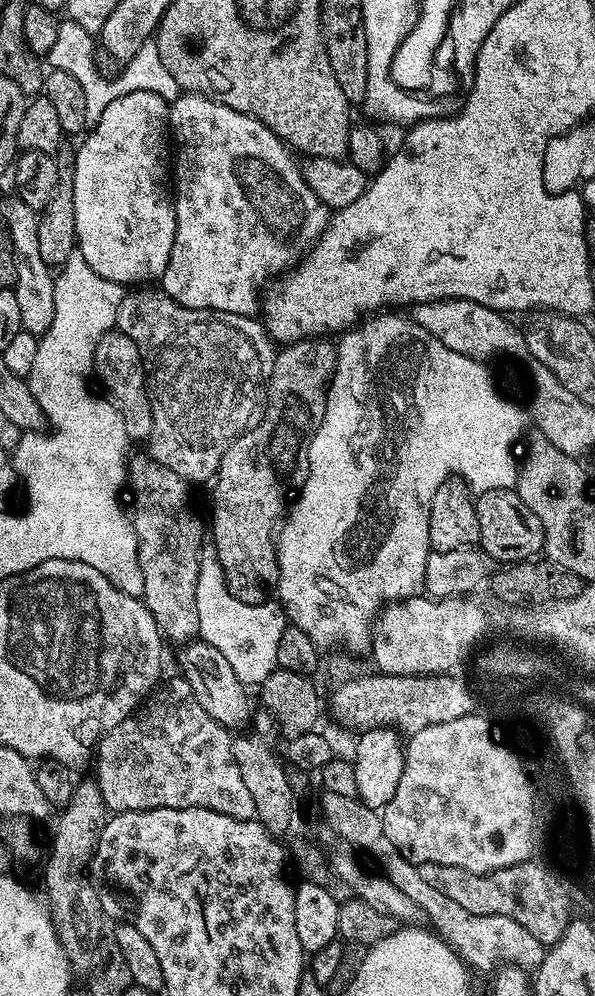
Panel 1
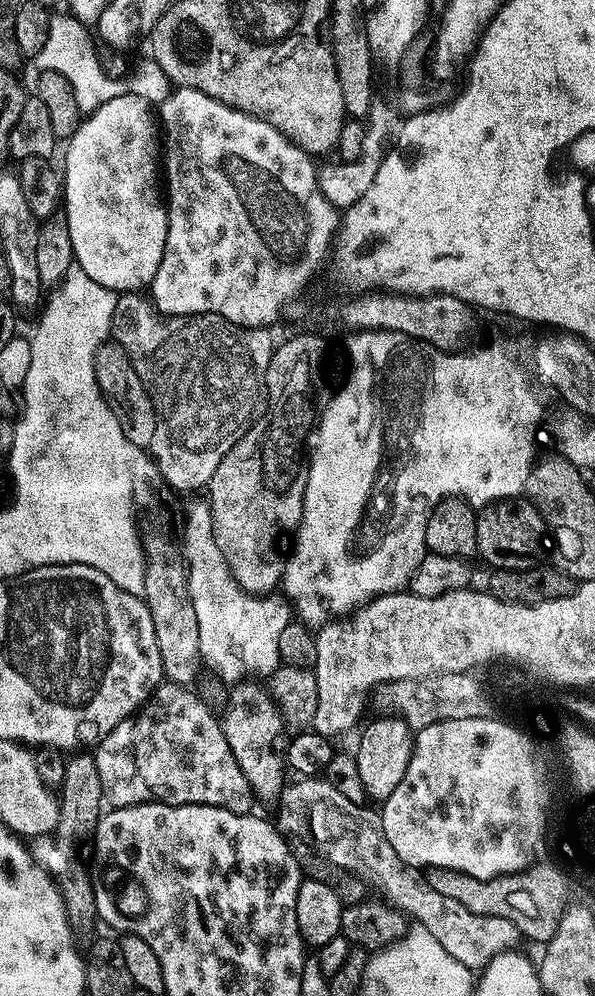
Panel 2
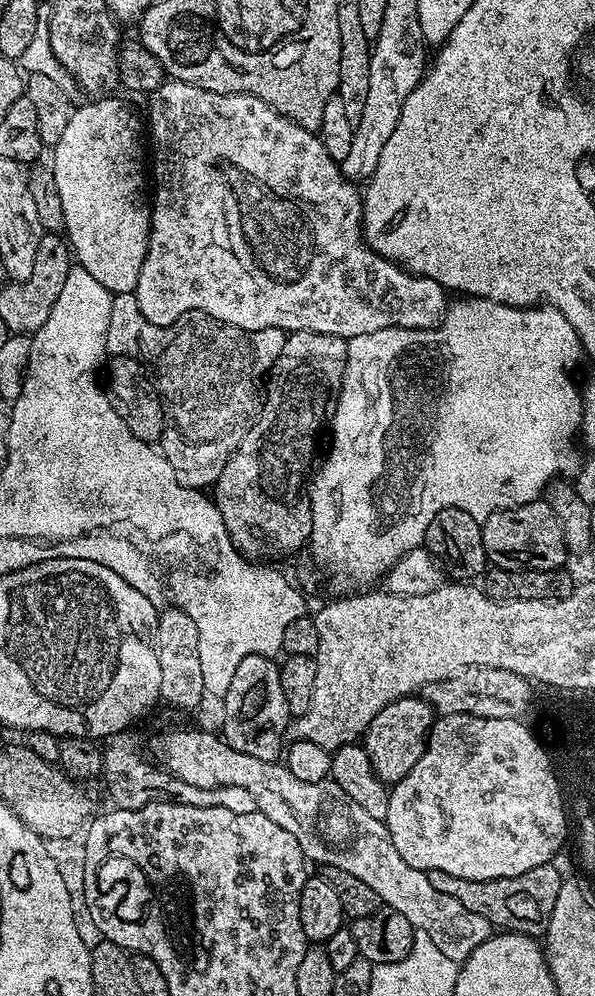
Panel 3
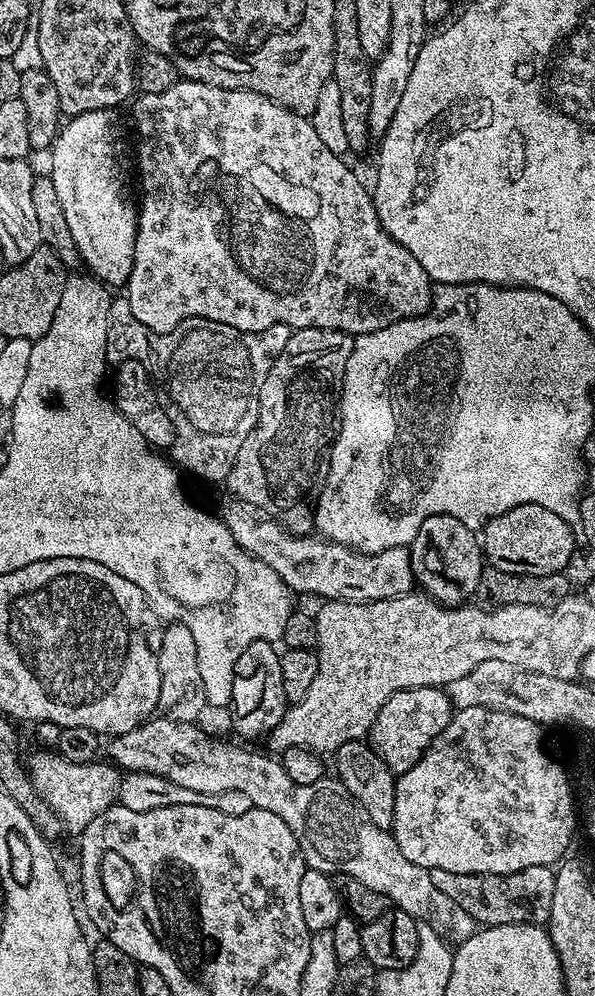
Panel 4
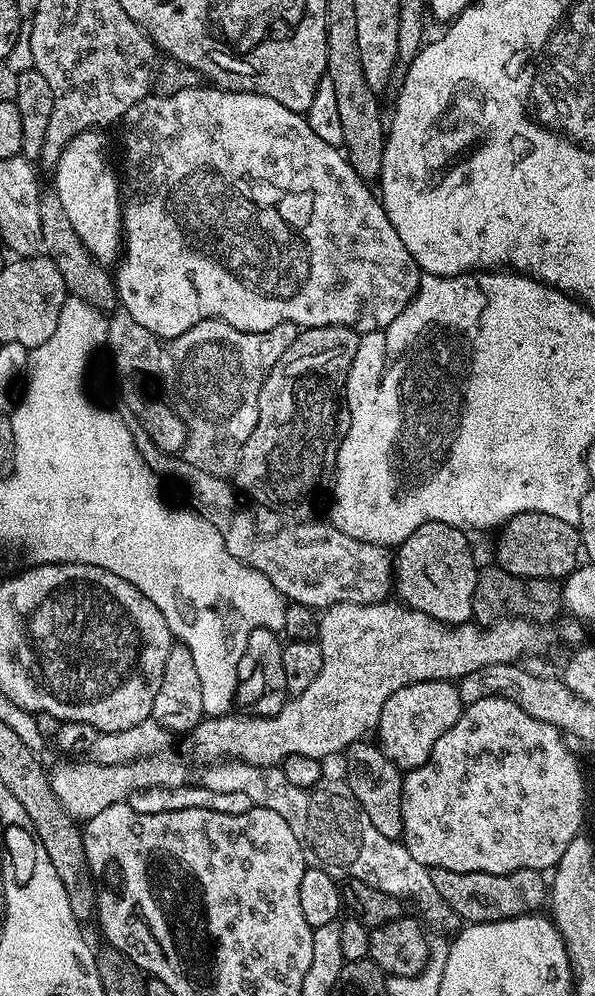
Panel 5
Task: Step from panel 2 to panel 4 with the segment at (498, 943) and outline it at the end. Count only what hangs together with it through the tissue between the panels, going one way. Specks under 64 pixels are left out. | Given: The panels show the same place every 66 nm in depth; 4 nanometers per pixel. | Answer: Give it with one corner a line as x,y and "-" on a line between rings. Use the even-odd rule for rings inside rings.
149,718
134,730
121,736
111,737
106,752
113,756
115,767
128,772
142,772
155,774
172,784
182,786
186,790
198,790
198,794
226,794
227,792
241,792
250,798
252,807
270,810
270,814
278,814
286,826
300,843
300,851
304,854
304,863
307,867
327,872
329,874
343,874
350,878
358,878
358,882
370,886
370,890
378,890
399,911
410,914
421,924
428,924
434,934
438,934
449,946
458,946
466,942
478,931
478,925
458,902
446,898
446,894
434,887
430,882
428,869
410,862
402,850
398,850
398,842
392,837
391,831
374,826
370,822
370,814
358,806
358,802
344,789
339,782
321,782
310,786
298,786
286,774
283,763
271,755
263,756
260,752
251,752
248,748
239,748
236,744
227,744
224,740
211,740
202,729
196,728
195,723
183,724
180,720
167,718

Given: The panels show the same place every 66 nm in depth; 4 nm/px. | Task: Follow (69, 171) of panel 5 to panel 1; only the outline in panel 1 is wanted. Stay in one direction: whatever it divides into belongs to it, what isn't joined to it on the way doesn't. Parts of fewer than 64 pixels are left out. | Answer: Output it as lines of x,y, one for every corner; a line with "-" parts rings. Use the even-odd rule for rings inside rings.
136,92
126,94
106,106
98,122
90,128
89,136
77,147
72,161
72,201
74,202
74,222
76,223
76,246
78,255
90,265
102,278
115,284
125,286
140,286
143,280
152,280
163,277
166,262
170,260
170,250
174,246
176,233
176,210
173,197
170,195
170,164
164,160
164,144
166,148
166,125
168,123
169,105
158,93

